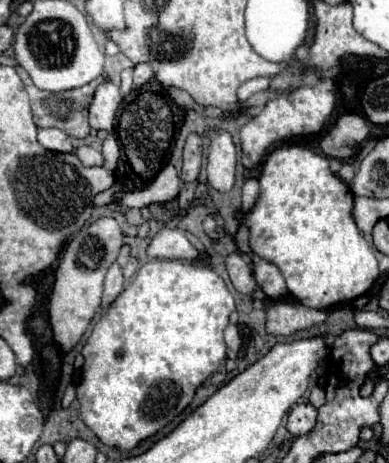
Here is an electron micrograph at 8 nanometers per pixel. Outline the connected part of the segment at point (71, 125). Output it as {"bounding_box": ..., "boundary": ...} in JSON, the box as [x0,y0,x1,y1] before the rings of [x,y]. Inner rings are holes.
{"bounding_box":[16,67,108,139],"boundary":[[[16,67],[16,71],[20,73],[24,85],[26,85],[26,91],[30,95],[30,101],[32,101],[32,113],[34,113],[34,123],[44,129],[44,127],[56,127],[64,133],[68,133],[70,137],[76,137],[76,139],[84,139],[90,135],[90,125],[88,125],[88,107],[92,103],[92,95],[96,91],[96,87],[100,83],[104,83],[104,79],[108,79],[106,75],[98,75],[92,83],[80,87],[80,89],[70,89],[70,91],[62,91],[62,93],[48,93],[48,91],[40,91],[34,87],[34,83],[30,81],[28,73],[22,69],[22,67]]]}

